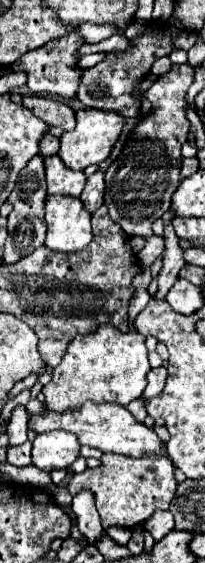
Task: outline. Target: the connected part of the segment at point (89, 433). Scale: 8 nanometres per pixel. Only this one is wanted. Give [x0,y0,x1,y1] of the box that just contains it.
[28,402,166,458]

